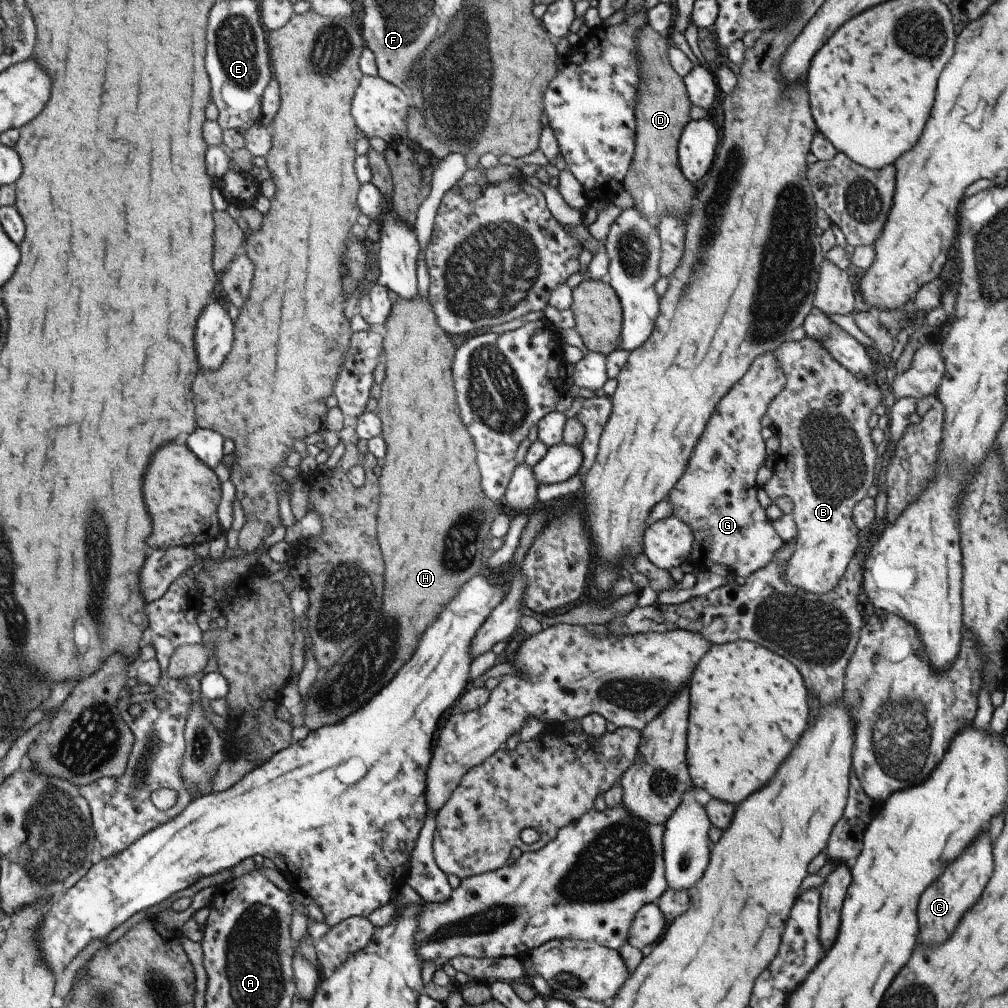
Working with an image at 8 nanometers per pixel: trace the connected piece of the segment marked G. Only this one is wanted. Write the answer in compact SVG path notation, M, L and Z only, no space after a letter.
M774 352L757 356L743 376L727 390L715 406L689 456L684 472L667 496L673 509L671 515L685 522L694 533L693 556L688 556L694 570L701 567L707 569L711 563L717 562L723 564L727 573L732 573L735 578L745 578L764 568L784 544L769 525L764 510L756 500L759 487L755 482L756 472L767 458L764 441L759 433L762 429L759 421L766 414L769 402L779 394L783 386L784 375L775 363Z

